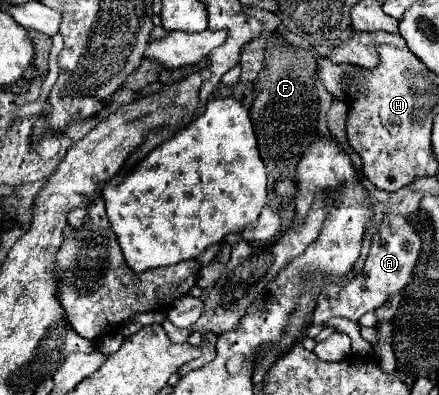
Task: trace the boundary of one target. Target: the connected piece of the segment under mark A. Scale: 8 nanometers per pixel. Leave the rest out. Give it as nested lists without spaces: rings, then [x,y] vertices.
[[[400,214],[384,216],[384,220],[380,222],[378,230],[372,236],[370,252],[366,256],[362,274],[350,280],[348,284],[324,286],[318,296],[318,306],[314,310],[312,324],[322,324],[330,316],[344,316],[344,318],[358,322],[358,318],[364,312],[370,312],[382,306],[392,294],[400,292],[410,282],[412,270],[420,258],[420,250],[422,250],[422,240],[418,232],[414,230],[414,226],[404,216]]]

